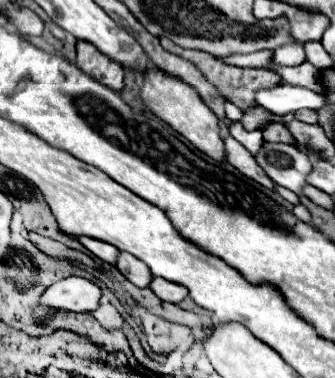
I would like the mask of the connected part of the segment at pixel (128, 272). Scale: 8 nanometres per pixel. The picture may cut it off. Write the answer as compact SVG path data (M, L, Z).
M120 253L116 261L116 269L136 287L148 287L148 283L152 281L148 267L144 267L144 263L140 263L140 259L136 259L134 255Z

